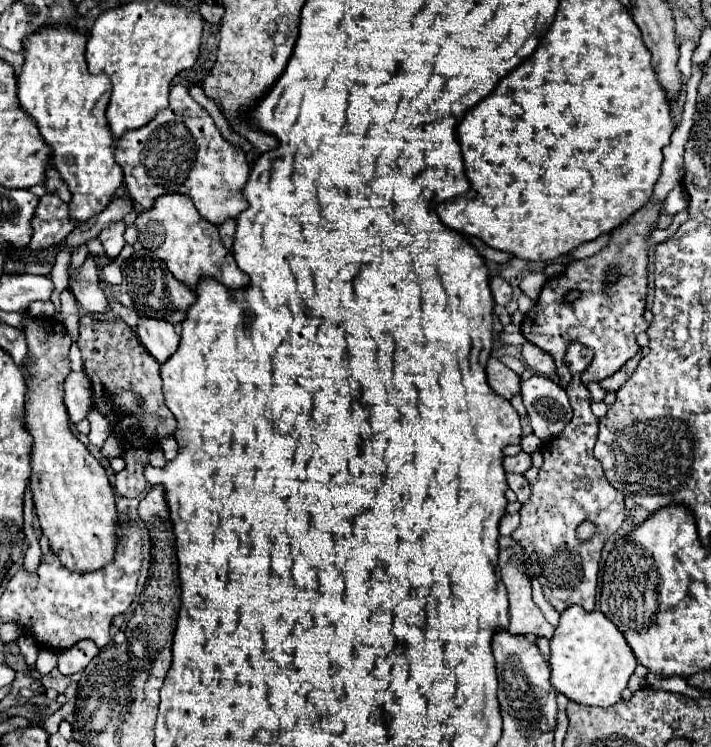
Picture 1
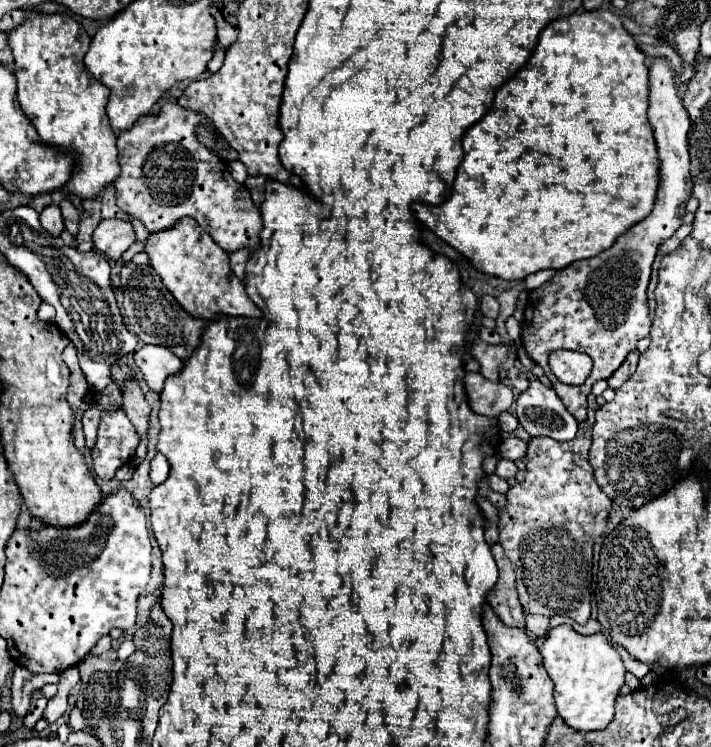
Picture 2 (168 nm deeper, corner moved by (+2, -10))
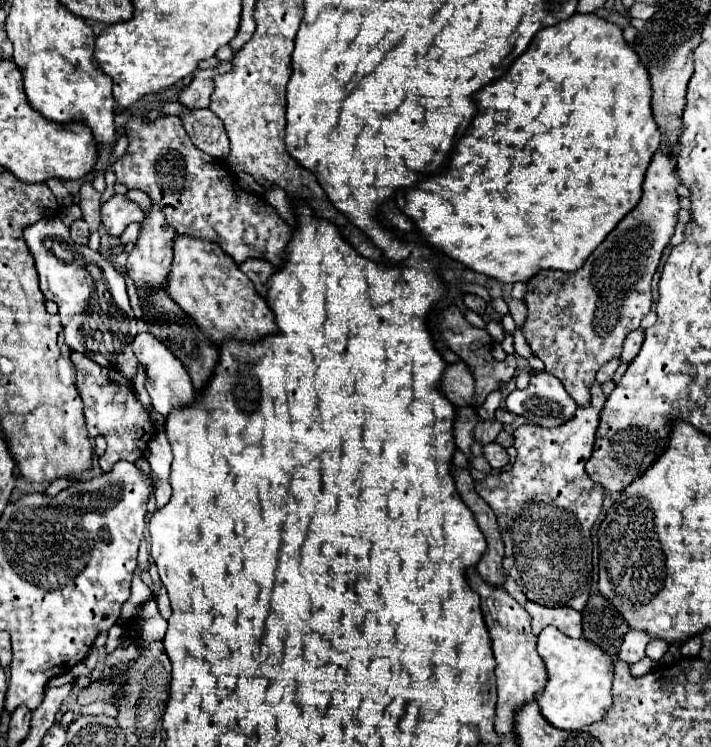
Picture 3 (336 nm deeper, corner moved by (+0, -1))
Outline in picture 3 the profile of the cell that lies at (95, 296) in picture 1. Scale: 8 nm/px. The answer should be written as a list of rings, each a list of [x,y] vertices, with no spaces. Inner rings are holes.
[[[58,216],[42,218],[24,228],[24,242],[34,256],[46,300],[58,304],[66,342],[98,364],[114,366],[116,356],[136,338],[136,316],[130,308],[122,274],[96,250],[76,244]]]

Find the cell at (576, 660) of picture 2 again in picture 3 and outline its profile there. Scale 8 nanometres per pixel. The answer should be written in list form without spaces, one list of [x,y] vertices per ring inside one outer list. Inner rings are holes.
[[[546,626],[544,632],[540,632],[538,654],[548,668],[548,688],[544,688],[544,694],[536,698],[544,718],[562,730],[580,730],[588,724],[600,722],[614,702],[612,656],[604,654],[596,642],[588,638],[570,638],[556,626]]]

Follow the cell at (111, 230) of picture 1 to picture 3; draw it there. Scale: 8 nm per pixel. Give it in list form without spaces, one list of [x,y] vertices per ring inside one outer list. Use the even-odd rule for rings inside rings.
[[[112,196],[106,204],[102,204],[102,224],[110,236],[120,238],[120,234],[128,228],[130,222],[142,222],[144,212],[140,206],[126,196]]]

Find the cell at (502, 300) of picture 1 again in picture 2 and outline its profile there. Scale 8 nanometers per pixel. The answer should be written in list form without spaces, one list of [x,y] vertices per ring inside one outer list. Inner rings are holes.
[[[484,295],[484,297],[480,299],[478,309],[482,311],[482,315],[496,319],[496,317],[498,317],[498,301],[496,301],[496,297],[492,297],[492,295]]]

